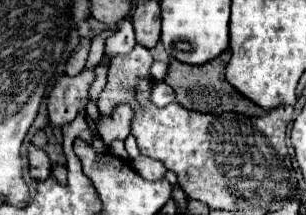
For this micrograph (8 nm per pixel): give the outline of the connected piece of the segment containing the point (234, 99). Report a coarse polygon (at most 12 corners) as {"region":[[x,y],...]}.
{"region":[[231,53],[199,67],[169,61],[177,101],[199,113],[267,111],[225,81]]}

